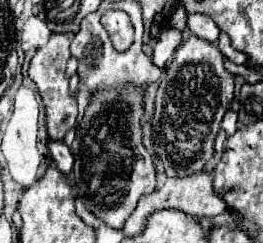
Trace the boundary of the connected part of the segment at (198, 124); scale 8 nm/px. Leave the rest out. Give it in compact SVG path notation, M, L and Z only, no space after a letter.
M193 34L177 48L165 78L159 84L153 116L153 148L165 166L167 176L187 176L203 170L213 156L213 142L221 128L221 118L229 110L235 78L223 68L223 54L207 40Z

